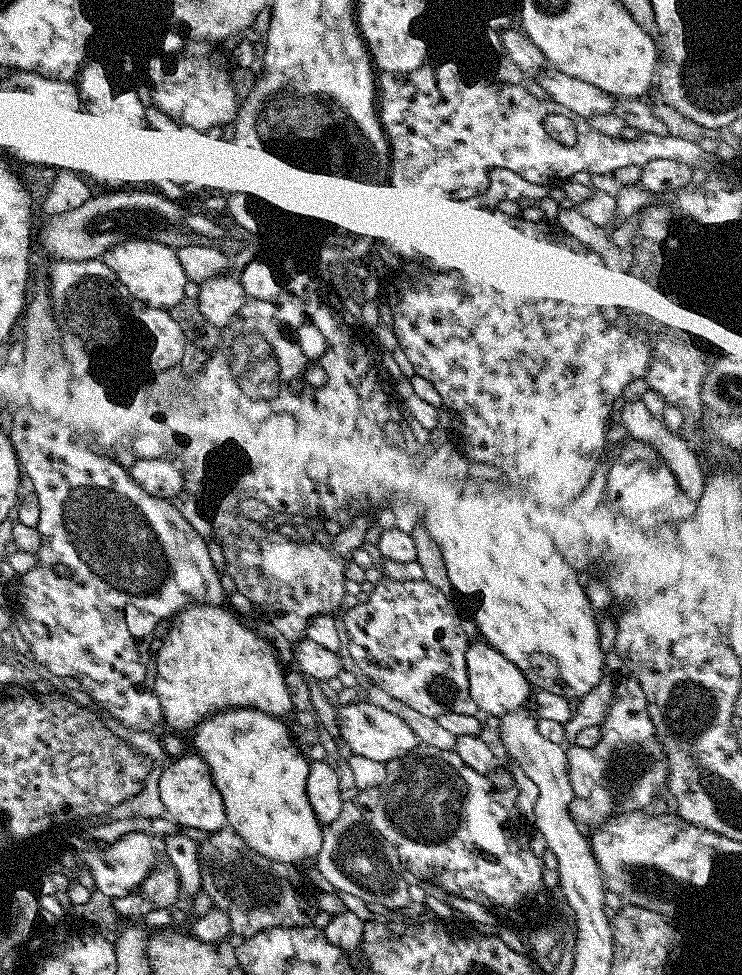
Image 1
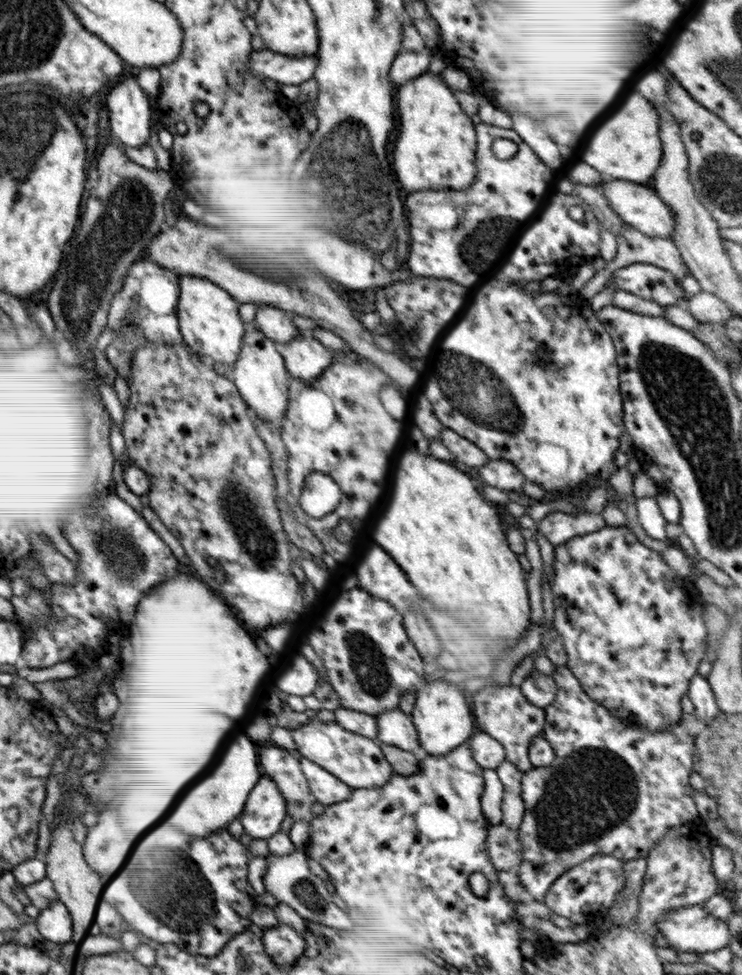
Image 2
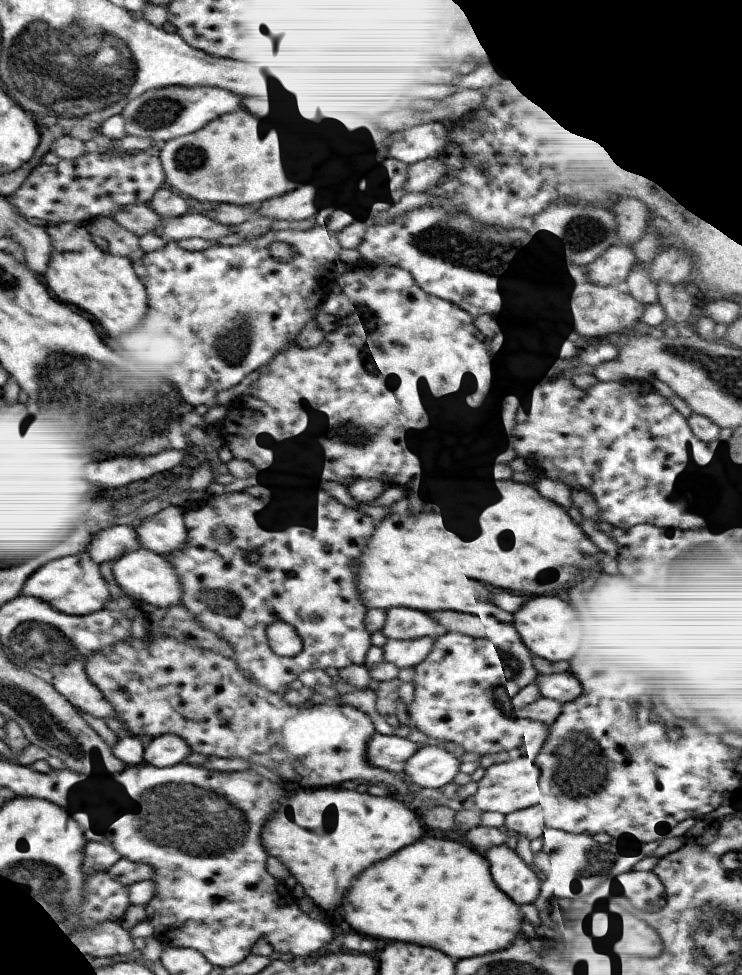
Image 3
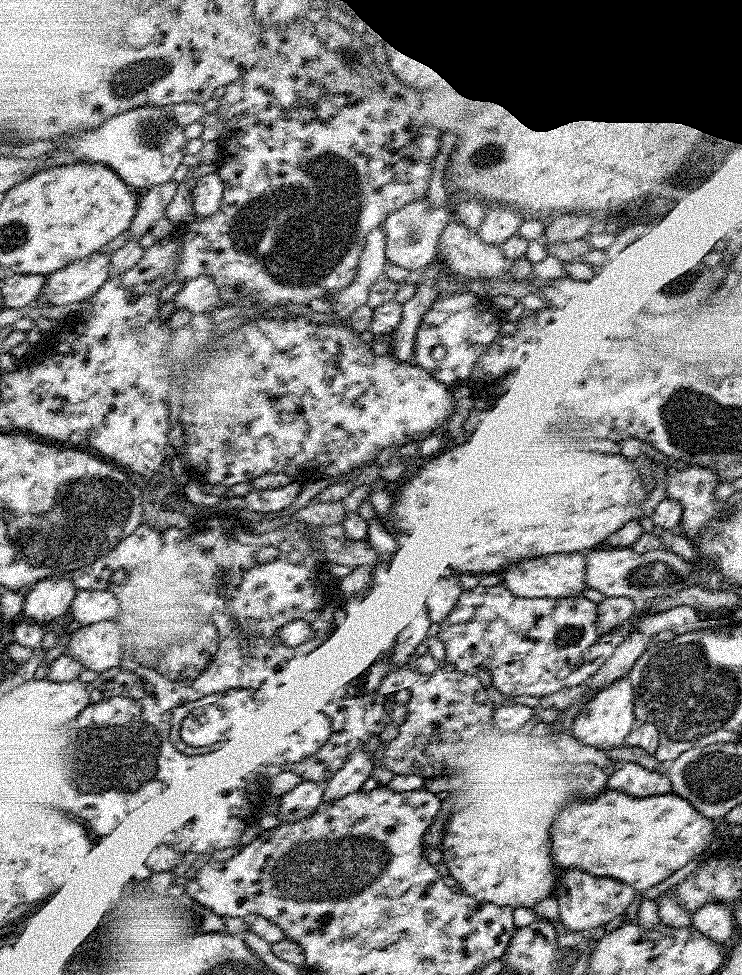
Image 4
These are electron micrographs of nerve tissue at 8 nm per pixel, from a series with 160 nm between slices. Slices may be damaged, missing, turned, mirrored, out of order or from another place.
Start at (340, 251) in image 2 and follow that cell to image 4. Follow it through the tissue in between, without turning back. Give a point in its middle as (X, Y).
(47, 600)

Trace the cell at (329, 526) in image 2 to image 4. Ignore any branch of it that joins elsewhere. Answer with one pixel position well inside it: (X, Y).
(182, 649)

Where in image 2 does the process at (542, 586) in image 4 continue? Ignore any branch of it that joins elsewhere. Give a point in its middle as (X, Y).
(444, 718)

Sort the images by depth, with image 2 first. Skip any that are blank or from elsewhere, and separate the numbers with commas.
2, 3, 1, 4

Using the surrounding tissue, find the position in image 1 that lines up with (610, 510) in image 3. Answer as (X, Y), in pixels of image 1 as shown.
(615, 646)

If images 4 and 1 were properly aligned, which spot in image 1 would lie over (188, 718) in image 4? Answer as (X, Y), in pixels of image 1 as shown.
(166, 375)

